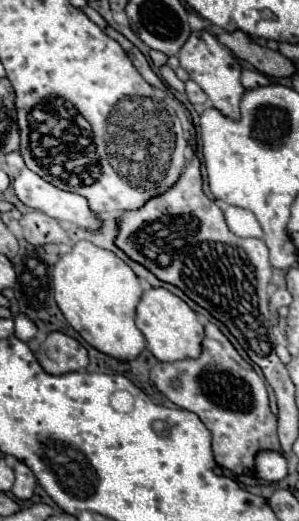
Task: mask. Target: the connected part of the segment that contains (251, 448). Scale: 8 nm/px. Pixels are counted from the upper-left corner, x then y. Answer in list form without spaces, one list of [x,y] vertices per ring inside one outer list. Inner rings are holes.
[[[216,324],[206,326],[202,354],[196,360],[158,362],[150,380],[176,406],[194,412],[212,432],[214,460],[220,468],[238,476],[254,476],[256,454],[262,450],[280,450],[276,434],[276,416],[270,410],[266,384],[252,366],[236,352],[230,340]]]

